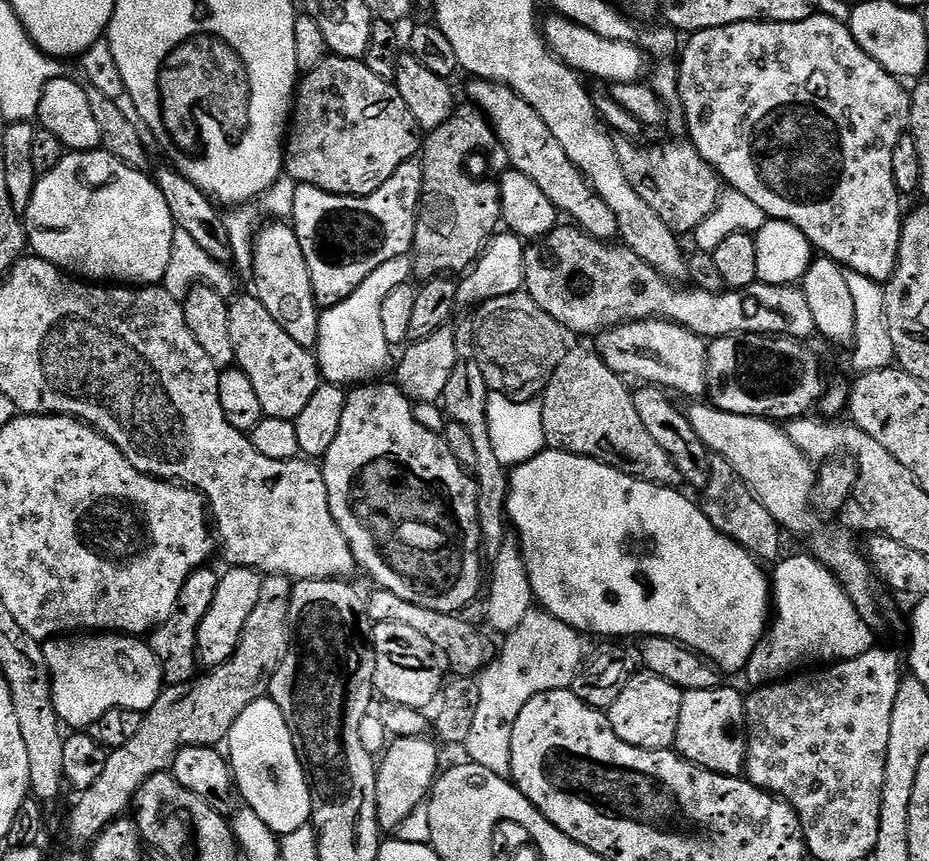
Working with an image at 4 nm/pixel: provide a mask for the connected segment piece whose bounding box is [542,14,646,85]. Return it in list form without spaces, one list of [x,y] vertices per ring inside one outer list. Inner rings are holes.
[[[549,15],[548,21],[543,21],[542,31],[548,42],[548,49],[573,72],[585,77],[593,76],[596,80],[608,80],[613,84],[635,84],[641,79],[644,72],[644,49],[627,40],[611,40],[598,38],[590,30],[580,24],[570,22],[565,16]],[[588,75],[588,76],[587,76]]]

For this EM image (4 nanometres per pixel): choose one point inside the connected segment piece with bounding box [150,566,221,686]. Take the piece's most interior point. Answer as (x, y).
(173, 642)

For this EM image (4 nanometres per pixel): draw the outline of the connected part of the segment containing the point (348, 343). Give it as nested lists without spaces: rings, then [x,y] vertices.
[[[395,256],[390,262],[382,262],[374,274],[342,302],[320,313],[318,338],[314,355],[320,365],[320,375],[327,383],[341,386],[359,386],[375,381],[388,368],[390,346],[382,331],[382,302],[394,286],[402,286],[413,279],[412,261],[408,256]]]

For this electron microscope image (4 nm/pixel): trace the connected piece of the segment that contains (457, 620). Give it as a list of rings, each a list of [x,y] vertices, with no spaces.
[[[385,588],[373,593],[368,600],[368,616],[372,624],[402,622],[402,626],[410,626],[411,629],[418,630],[422,638],[428,638],[430,642],[434,642],[434,646],[438,646],[438,650],[442,650],[442,654],[448,660],[449,669],[461,677],[471,677],[484,668],[486,657],[484,658],[484,648],[480,645],[480,636],[476,633],[474,625],[467,624],[463,620],[463,615],[426,610],[426,606],[414,606],[414,602],[405,602],[403,598],[398,598],[398,594],[390,594],[390,590]]]

